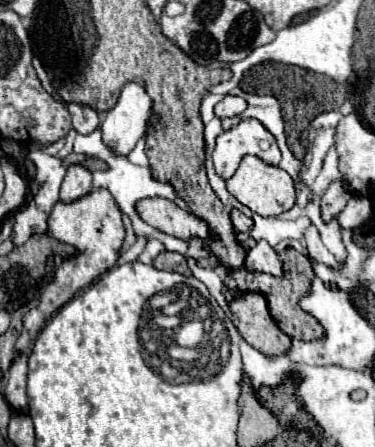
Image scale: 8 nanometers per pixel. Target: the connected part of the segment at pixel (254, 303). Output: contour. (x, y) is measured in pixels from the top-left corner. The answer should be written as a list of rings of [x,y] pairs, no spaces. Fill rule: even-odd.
[[[243,294],[229,302],[233,312],[233,324],[239,334],[265,354],[283,354],[291,346],[291,338],[283,334],[271,320],[265,296]]]

